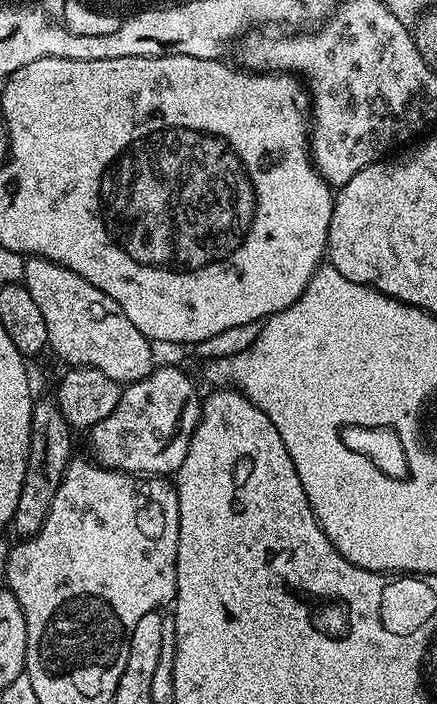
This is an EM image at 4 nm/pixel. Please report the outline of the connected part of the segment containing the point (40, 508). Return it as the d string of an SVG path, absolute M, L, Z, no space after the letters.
M37 399L33 403L26 478L22 482L22 494L18 494L18 506L14 510L11 523L11 527L16 528L17 537L27 538L36 535L50 514L54 494L58 494L58 486L64 481L64 474L74 456L72 436L74 436L73 429L68 427L60 408L51 399Z

